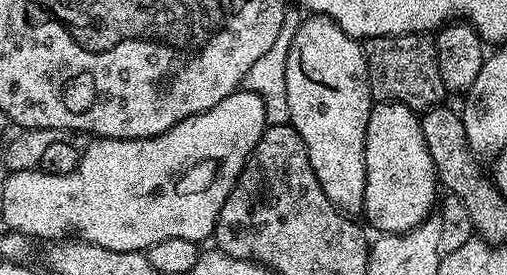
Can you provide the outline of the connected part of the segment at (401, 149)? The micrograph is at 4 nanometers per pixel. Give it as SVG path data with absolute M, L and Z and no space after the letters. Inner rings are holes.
M375 102L371 107L367 135L365 136L365 200L362 217L379 234L400 234L432 217L436 205L435 193L441 187L435 176L429 148L425 148L425 136L421 136L420 115L400 102Z

